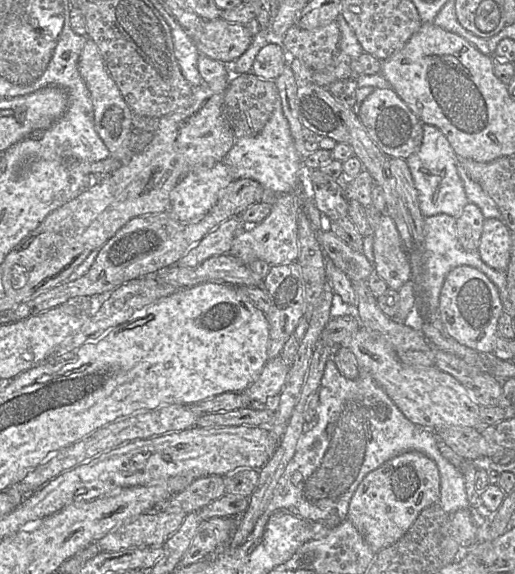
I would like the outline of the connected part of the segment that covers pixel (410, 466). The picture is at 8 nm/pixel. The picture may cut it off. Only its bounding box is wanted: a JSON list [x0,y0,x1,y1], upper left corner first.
[348,451,440,552]

